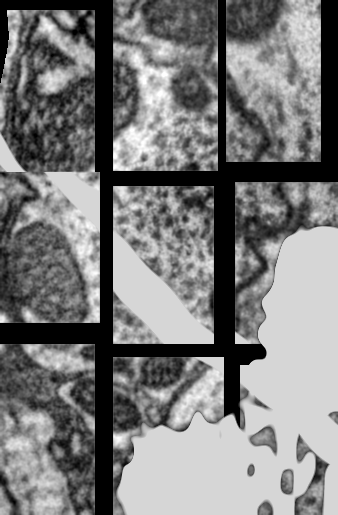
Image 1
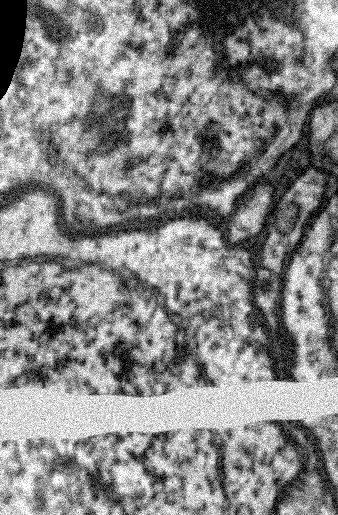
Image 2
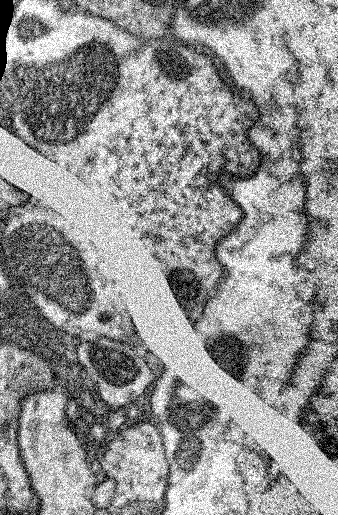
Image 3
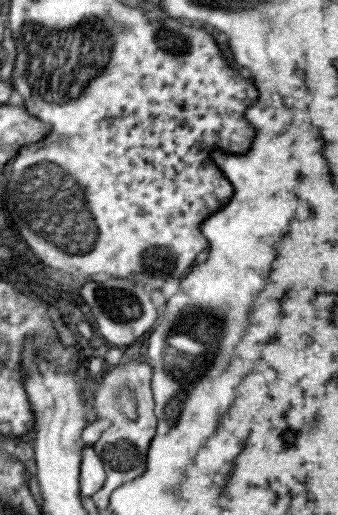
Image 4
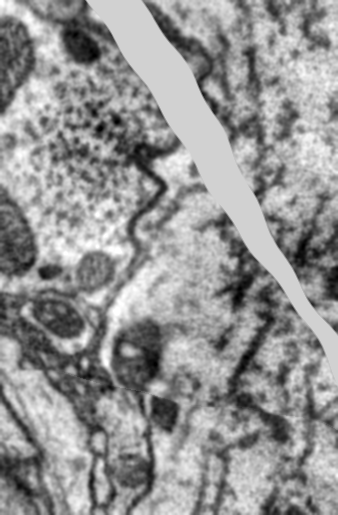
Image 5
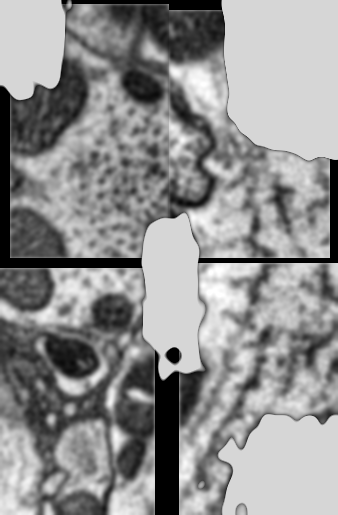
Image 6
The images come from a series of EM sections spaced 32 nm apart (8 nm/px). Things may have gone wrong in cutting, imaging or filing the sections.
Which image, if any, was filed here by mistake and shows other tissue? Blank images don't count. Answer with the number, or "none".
2

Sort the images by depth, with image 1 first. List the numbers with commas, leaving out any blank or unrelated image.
1, 5, 3, 6, 4

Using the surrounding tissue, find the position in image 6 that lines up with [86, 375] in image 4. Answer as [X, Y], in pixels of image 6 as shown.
[42, 428]

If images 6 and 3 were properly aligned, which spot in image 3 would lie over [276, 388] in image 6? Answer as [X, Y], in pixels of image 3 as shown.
[330, 353]

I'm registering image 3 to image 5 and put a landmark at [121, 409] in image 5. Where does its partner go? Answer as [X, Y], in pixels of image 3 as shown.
[138, 452]

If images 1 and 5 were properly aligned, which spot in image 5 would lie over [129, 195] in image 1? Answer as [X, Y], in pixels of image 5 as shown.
[41, 127]

